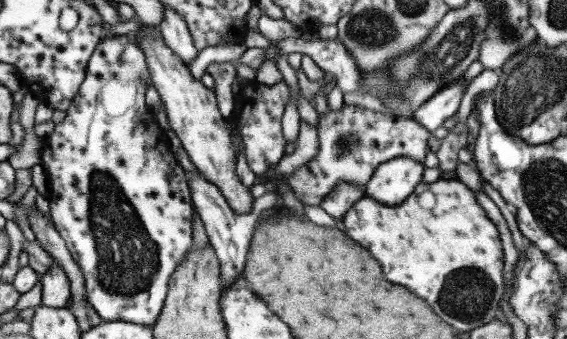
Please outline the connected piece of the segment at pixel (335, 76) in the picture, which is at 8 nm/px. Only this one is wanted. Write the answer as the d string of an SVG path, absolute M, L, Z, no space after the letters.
M289 38L275 43L278 52L283 54L301 53L313 59L317 66L325 73L325 78L333 80L343 94L362 92L359 85L360 72L351 52L345 50L339 39L311 39Z

